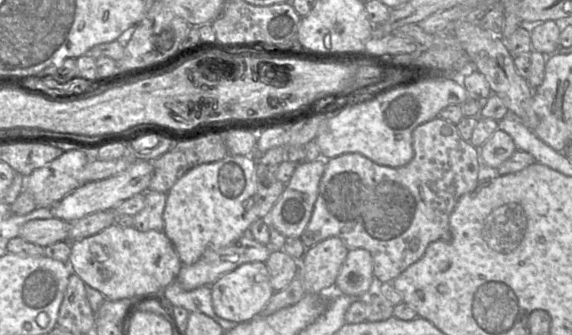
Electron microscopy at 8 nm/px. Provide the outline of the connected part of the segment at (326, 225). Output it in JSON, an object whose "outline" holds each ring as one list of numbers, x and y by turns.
{"outline":[[438,117,414,129,412,146,413,159,398,168,376,164,359,153,326,160,310,221,300,236,304,246,311,248,329,237,338,237,348,250,365,249,373,259,373,275,383,283,392,282,419,260,432,242,450,240,451,213,458,200,473,191,483,176,480,149,460,136,456,124]]}

